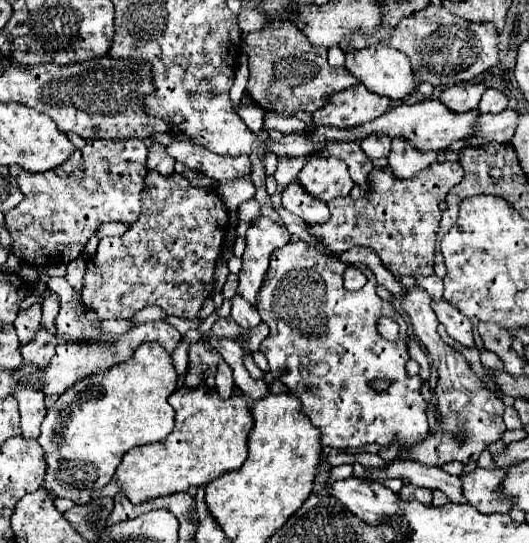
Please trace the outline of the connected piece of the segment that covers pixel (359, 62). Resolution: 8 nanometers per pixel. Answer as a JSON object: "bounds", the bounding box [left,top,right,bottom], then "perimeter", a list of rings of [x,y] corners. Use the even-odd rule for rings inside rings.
{"bounds":[347,45,417,99],"perimeter":[[[371,45],[365,47],[359,53],[347,53],[347,69],[371,91],[377,95],[385,95],[389,99],[403,99],[407,95],[411,95],[417,89],[415,83],[415,73],[411,69],[409,57],[397,49],[391,49],[387,45]]]}

